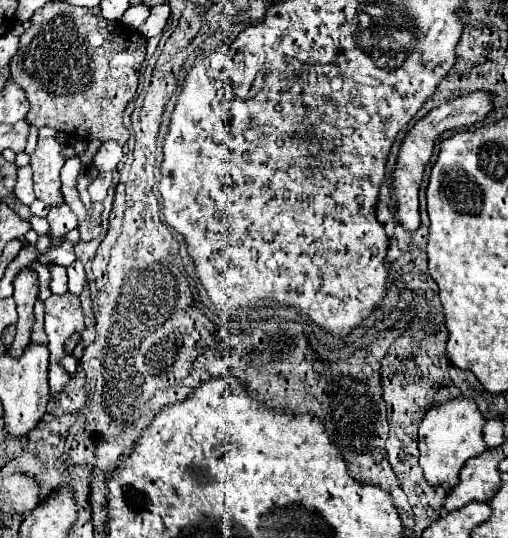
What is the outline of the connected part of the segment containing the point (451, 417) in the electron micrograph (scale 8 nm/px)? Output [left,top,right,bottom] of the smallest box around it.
[418,397,486,487]

